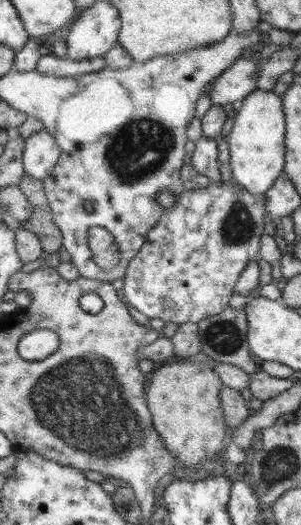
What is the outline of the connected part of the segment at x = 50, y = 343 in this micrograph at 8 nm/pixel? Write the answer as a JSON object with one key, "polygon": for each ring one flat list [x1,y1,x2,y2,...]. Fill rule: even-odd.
{"polygon":[[37,329,26,333,18,341,16,351,24,361,43,361,59,347,57,333,49,329]]}

